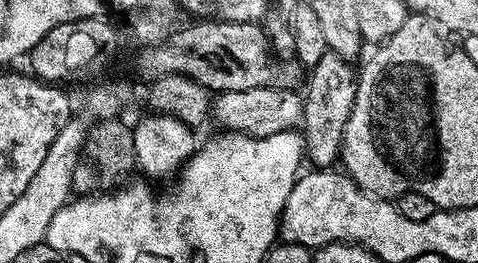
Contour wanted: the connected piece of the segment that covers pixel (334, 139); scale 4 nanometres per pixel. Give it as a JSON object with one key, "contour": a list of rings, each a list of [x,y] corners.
{"contour":[[[324,52],[320,61],[309,69],[301,85],[301,149],[306,160],[308,157],[315,167],[327,167],[334,157],[336,160],[340,154],[343,130],[351,119],[351,109],[355,103],[355,82],[352,79],[352,70],[350,73],[346,65],[344,58],[338,53]]]}

